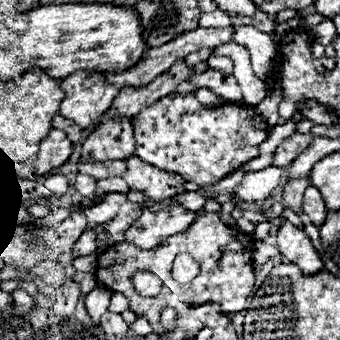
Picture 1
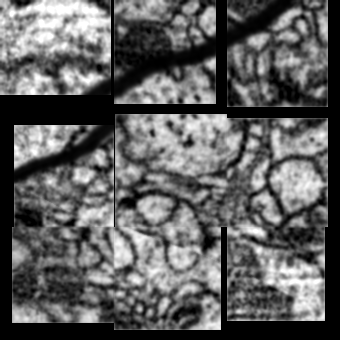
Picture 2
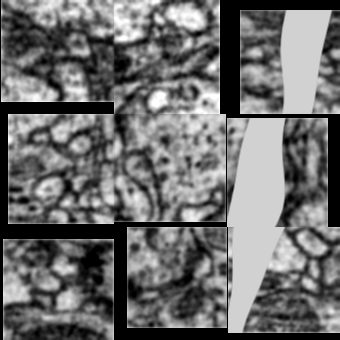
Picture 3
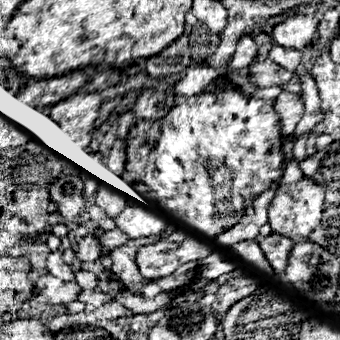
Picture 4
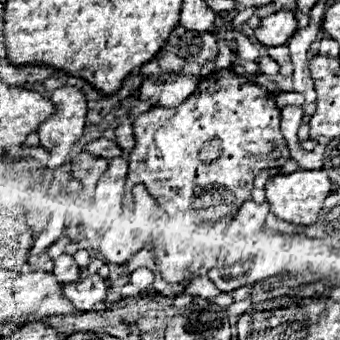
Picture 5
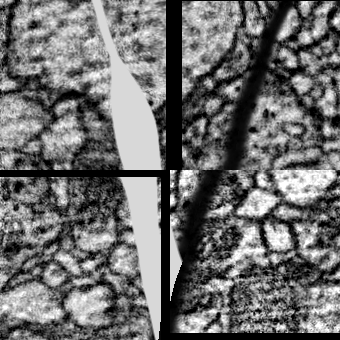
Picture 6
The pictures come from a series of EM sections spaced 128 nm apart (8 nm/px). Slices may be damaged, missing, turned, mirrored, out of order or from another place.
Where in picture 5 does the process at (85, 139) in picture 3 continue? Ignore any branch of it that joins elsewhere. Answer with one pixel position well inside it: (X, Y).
(104, 149)

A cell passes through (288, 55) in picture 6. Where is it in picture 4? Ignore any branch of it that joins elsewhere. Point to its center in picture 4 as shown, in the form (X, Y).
(266, 74)

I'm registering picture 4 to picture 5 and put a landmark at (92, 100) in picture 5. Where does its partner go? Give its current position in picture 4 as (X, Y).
(100, 106)

